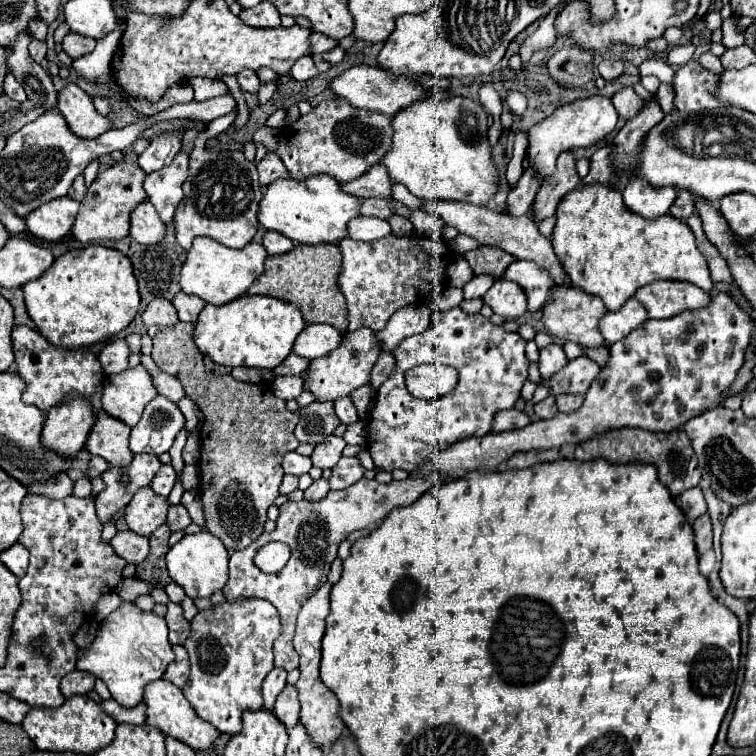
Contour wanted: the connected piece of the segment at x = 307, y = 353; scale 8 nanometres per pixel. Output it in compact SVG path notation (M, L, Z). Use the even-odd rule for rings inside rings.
M307 324L293 344L293 352L307 360L321 358L335 350L343 334L329 324Z

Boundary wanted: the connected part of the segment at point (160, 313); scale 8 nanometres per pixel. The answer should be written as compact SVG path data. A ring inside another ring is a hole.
M155 298L143 312L143 324L147 328L153 324L159 328L167 328L167 326L173 326L177 322L179 322L177 310L171 304L171 300L167 300L167 298Z

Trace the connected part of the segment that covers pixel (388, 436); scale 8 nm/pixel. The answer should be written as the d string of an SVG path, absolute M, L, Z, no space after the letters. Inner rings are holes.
M453 308L449 312L433 312L431 324L423 334L425 336L419 334L419 336L407 338L405 342L401 342L401 346L397 346L393 356L397 360L397 366L403 366L403 370L397 370L379 386L375 408L371 412L367 446L369 446L375 466L381 470L387 470L387 472L391 472L395 468L413 472L423 460L427 460L427 458L423 458L423 454L427 450L437 452L453 442L459 442L459 440L465 440L471 436L489 434L493 414L497 414L499 410L513 408L515 400L519 398L521 386L527 380L529 360L525 356L525 340L517 332L505 332L501 326L493 324L489 318L485 318L481 314L465 314L461 308ZM419 364L453 366L459 372L457 386L449 394L435 398L435 400L421 400L421 398L411 396L405 386L405 372Z

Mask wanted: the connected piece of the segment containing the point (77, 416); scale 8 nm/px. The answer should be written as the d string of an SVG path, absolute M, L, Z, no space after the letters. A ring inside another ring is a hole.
M77 396L69 398L47 412L41 430L41 444L63 458L73 458L85 446L93 422L95 414L91 412L89 400Z

